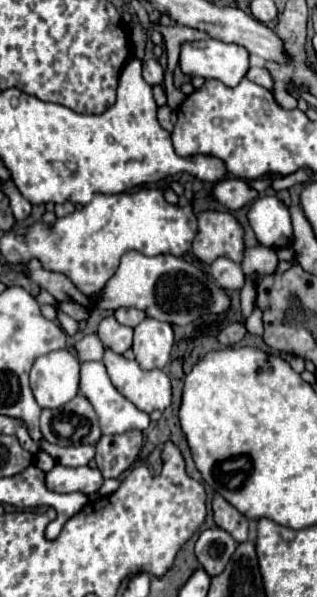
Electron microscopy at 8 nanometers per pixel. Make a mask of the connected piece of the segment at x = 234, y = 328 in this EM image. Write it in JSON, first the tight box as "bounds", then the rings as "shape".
{"bounds":[217,323,247,347],"shape":[[[229,323],[229,325],[219,333],[217,339],[219,339],[221,345],[229,347],[229,345],[237,345],[237,343],[245,337],[245,333],[247,333],[247,329],[245,329],[243,323]]]}

